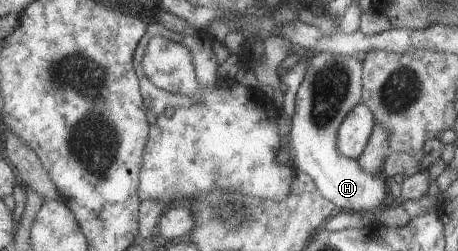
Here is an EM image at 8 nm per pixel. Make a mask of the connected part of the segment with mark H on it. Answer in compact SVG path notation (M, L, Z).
M315 52L310 54L309 66L306 67L305 77L301 80L294 99L294 113L290 117L291 165L297 172L306 173L314 181L315 187L324 198L327 198L337 211L371 212L374 216L383 206L385 187L388 180L382 174L367 174L356 160L341 155L335 147L336 131L349 110L362 99L362 62L355 54L330 54Z

